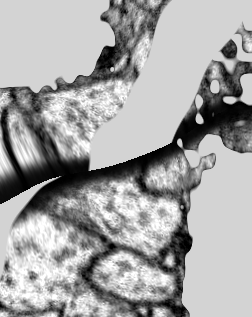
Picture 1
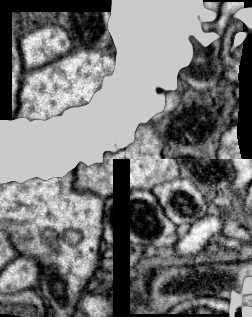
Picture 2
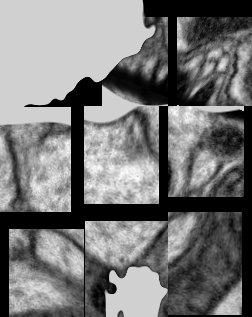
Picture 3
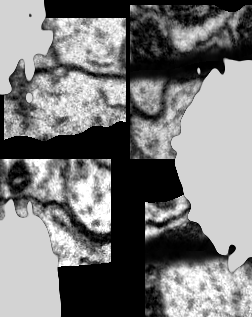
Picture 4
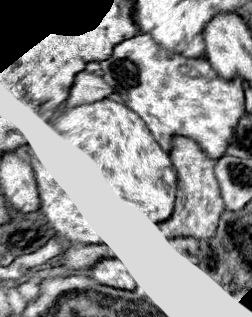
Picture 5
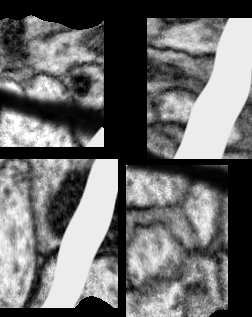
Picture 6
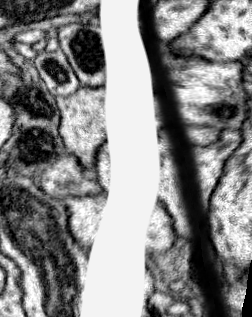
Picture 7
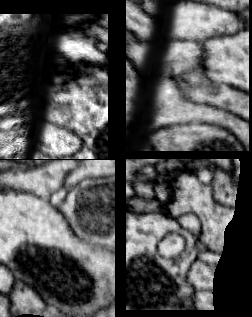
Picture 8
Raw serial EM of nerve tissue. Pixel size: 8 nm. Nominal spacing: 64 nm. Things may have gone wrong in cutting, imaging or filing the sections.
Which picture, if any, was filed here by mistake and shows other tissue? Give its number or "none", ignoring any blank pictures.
8

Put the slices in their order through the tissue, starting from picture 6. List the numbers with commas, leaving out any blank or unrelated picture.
6, 1, 5, 3, 4, 7, 2

